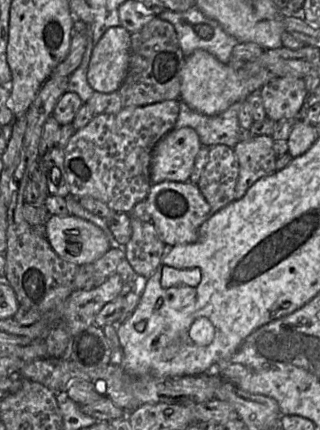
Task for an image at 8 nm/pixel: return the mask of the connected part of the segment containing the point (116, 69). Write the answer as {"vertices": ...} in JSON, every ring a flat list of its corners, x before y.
{"vertices":[[123,26,108,28,94,44,87,80,96,92,118,91,129,67,131,33]]}

